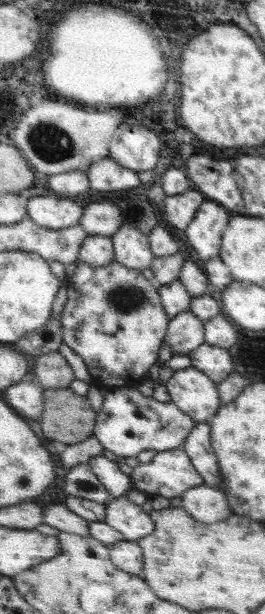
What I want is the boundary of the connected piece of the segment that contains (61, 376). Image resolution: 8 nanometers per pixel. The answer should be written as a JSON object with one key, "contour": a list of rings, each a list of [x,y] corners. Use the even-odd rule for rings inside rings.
{"contour":[[[58,352],[38,356],[34,362],[34,380],[40,380],[40,384],[46,390],[60,390],[70,388],[74,382],[72,366],[66,362],[66,358]]]}

